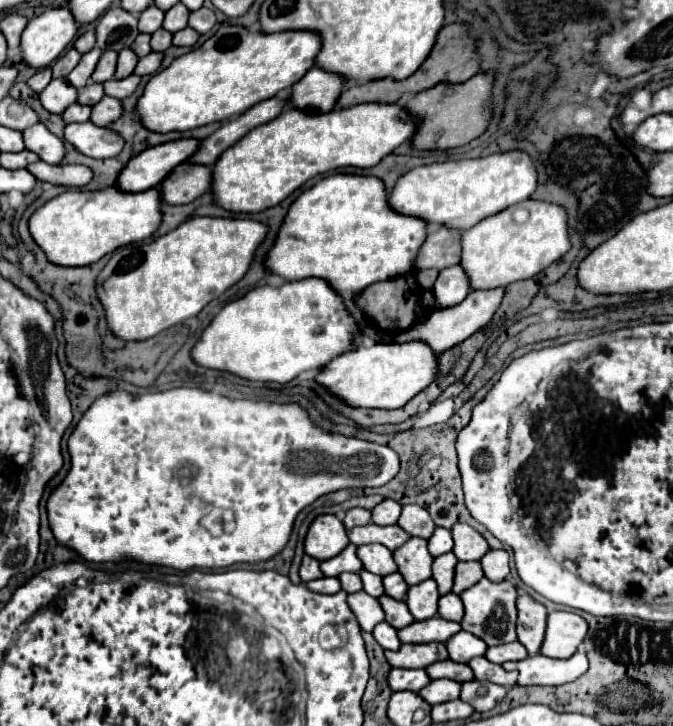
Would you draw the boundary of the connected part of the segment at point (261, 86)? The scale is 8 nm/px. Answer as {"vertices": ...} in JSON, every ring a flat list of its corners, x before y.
{"vertices":[[229,24,227,28,219,28,199,48,179,56,177,60,173,60,169,68,155,74,147,82,145,94,139,98,137,104,141,122,149,130,171,132,171,130,191,130,229,116,239,116,253,104,273,98,283,90,289,90,293,84,297,84,315,66,319,50,321,50,321,36,313,30,287,30,277,34,265,34,261,30,251,32,245,26,233,26,233,24]]}

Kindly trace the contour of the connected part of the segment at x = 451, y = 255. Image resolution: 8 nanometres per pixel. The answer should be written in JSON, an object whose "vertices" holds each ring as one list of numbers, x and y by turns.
{"vertices":[[429,226,429,236,417,256,417,268,447,268,461,262,461,230]]}

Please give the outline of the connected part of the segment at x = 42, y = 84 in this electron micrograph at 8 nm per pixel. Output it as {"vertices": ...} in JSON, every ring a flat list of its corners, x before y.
{"vertices":[[47,66,47,68,41,68,41,70,37,70,29,80,27,80,27,84,39,94,39,92,43,92,45,88,47,88,47,84,51,82,51,68]]}

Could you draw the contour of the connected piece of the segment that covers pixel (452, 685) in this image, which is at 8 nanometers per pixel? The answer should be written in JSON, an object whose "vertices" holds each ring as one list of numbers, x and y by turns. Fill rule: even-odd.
{"vertices":[[443,678,443,680,433,680,429,686,425,686,419,696,423,700,427,700,431,706,433,704,441,704,441,702,449,702,449,700,457,700,461,694,461,682]]}

